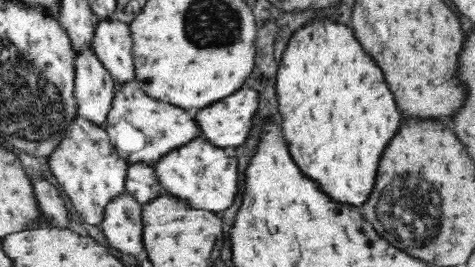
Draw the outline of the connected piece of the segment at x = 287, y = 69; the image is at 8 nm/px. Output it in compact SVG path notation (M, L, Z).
M321 16L319 20L311 18L291 34L285 50L281 52L276 74L278 110L291 156L295 156L295 162L303 172L307 172L313 180L319 180L321 188L327 194L333 194L335 200L361 207L373 188L379 156L401 122L397 102L381 68L365 54L349 26L329 16Z

